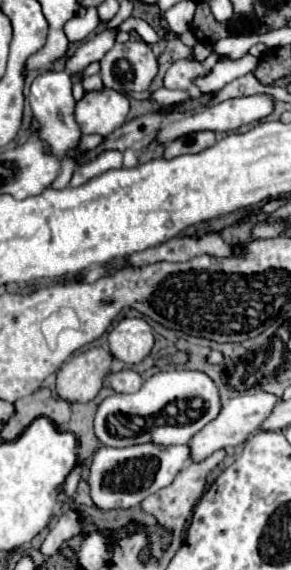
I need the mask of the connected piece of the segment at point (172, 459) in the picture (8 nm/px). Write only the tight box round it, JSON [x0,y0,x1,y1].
[89,444,191,510]

